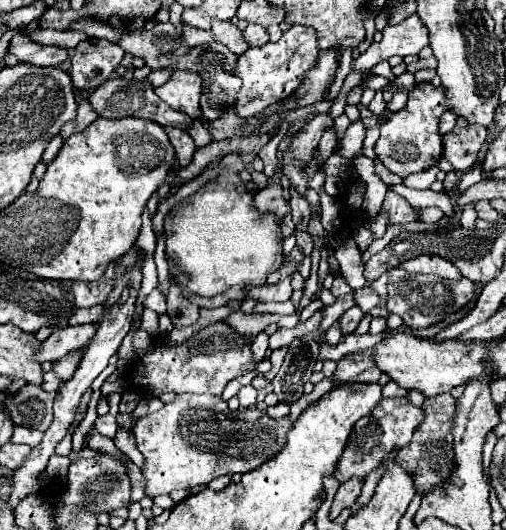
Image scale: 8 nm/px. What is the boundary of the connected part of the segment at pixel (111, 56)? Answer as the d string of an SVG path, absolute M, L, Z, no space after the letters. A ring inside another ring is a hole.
M88 39L78 43L72 55L72 83L78 91L94 91L110 79L120 65L124 51L106 39Z

